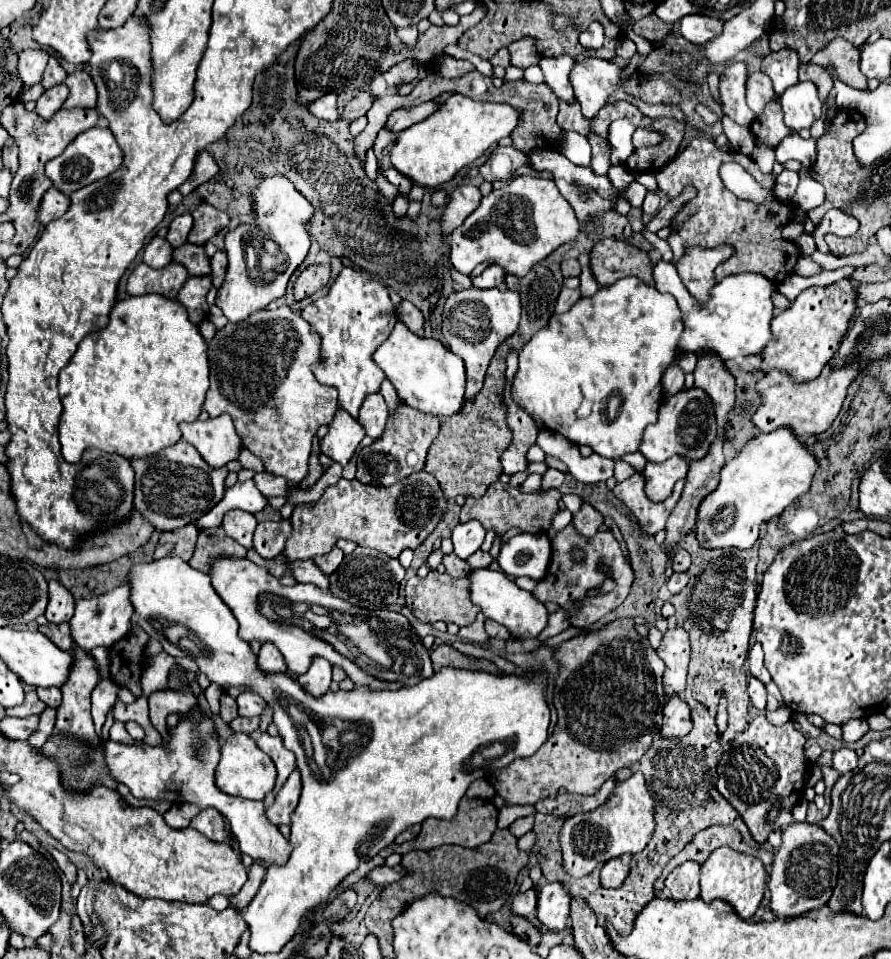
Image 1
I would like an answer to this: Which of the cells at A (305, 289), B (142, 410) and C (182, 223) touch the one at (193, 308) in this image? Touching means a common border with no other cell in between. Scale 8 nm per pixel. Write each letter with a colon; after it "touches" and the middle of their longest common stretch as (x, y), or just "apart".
A: apart
B: touches (186, 312)
C: apart

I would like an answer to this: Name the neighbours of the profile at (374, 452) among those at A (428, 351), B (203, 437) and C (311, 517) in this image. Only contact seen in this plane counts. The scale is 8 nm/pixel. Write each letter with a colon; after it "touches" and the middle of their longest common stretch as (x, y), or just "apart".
A: touches (419, 409)
B: apart
C: touches (387, 485)

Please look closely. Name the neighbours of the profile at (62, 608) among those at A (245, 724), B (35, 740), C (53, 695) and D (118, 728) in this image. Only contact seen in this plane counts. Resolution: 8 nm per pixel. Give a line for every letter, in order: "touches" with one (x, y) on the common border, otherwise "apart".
A: apart
B: apart
C: apart
D: apart

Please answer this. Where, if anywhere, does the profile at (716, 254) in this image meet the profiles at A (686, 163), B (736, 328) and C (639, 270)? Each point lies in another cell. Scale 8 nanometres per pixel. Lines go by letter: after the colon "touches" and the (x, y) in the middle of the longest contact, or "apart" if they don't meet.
A: touches (710, 247)
B: touches (695, 297)
C: apart

